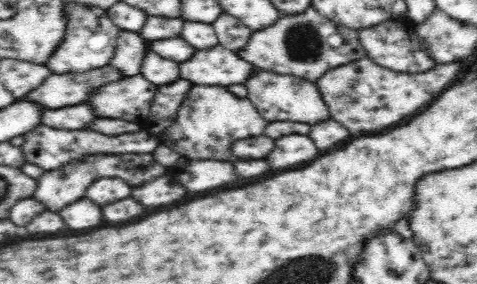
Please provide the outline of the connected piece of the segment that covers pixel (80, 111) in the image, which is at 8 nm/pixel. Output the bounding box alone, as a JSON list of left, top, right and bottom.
[41,104,96,130]

